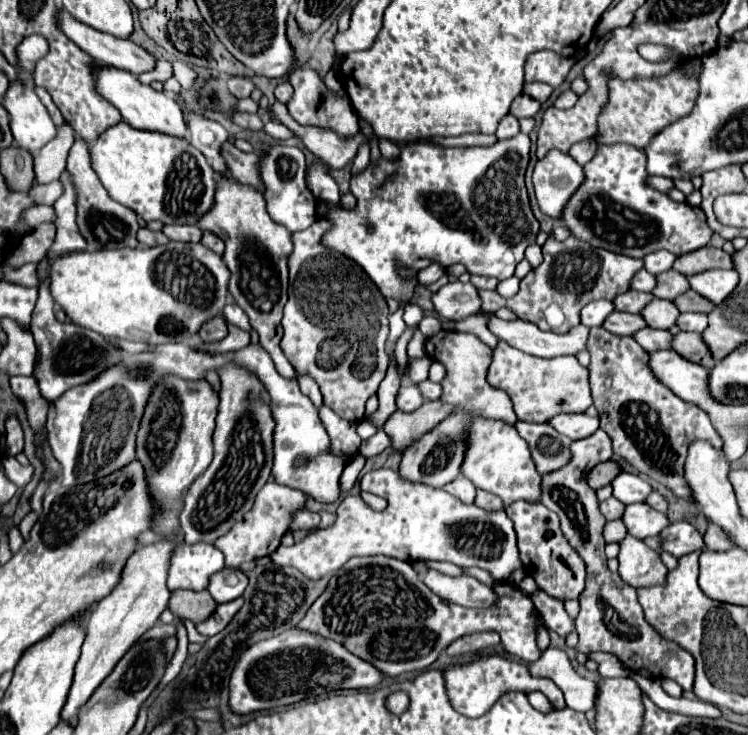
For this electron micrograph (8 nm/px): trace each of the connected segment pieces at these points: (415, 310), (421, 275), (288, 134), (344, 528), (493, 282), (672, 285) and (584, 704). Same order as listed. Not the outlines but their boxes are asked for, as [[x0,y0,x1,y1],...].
[[404,304,424,328],[418,262,446,286],[264,122,295,140],[270,468,522,580],[470,276,498,290],[654,272,690,300],[528,648,598,712]]

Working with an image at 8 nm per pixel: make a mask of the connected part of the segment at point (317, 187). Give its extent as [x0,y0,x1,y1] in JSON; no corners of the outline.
[310,166,338,202]

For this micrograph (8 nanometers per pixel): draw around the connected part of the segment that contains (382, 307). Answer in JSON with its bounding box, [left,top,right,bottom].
[280,218,388,424]

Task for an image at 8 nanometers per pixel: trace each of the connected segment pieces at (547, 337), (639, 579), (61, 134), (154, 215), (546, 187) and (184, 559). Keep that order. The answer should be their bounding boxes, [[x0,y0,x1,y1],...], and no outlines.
[[488,316,588,358],[618,536,668,588],[34,124,74,184],[90,122,214,224],[532,150,584,220],[168,544,224,592]]

